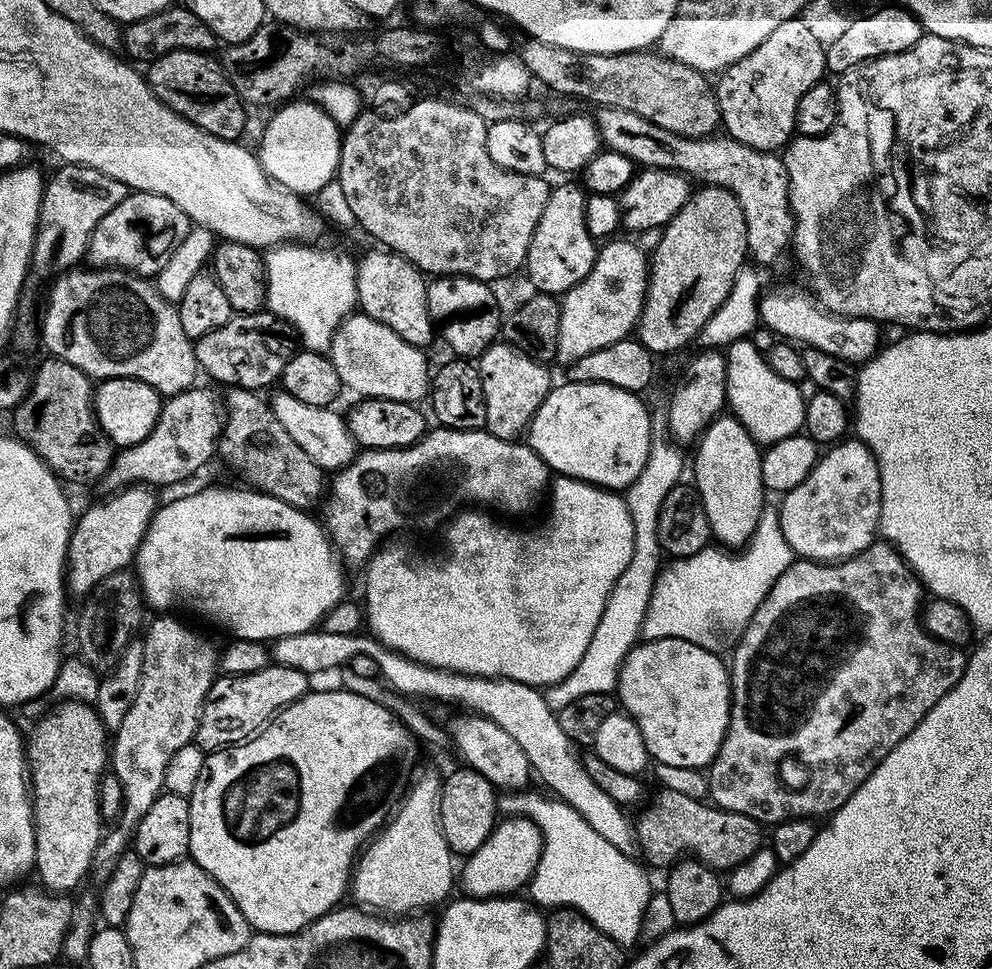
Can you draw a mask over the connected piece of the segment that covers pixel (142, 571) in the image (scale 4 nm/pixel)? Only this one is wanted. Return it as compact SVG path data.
M204 488L201 492L192 492L189 496L180 496L168 505L157 507L152 521L148 523L146 534L136 551L134 561L134 575L140 586L140 595L144 597L147 607L160 608L156 610L176 610L181 604L184 608L193 608L200 616L221 624L237 640L258 640L261 642L275 642L282 636L293 636L303 632L313 631L316 624L325 619L328 613L345 599L344 576L340 573L342 567L337 553L332 547L331 539L319 523L311 520L307 511L290 506L282 502L277 496L270 496L267 492L251 490L246 492L242 488Z

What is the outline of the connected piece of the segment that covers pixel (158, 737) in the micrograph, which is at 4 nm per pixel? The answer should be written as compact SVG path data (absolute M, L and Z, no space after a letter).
M160 614L152 625L147 625L142 636L144 645L144 661L138 694L130 706L130 710L122 718L122 722L114 730L116 741L110 744L110 772L116 775L120 788L124 791L124 816L129 822L141 820L154 806L154 802L165 791L164 775L170 758L182 746L193 743L196 739L200 711L204 708L204 700L212 688L212 681L217 679L216 664L218 668L218 652L216 648L200 632L187 628L180 620L175 620L175 615Z

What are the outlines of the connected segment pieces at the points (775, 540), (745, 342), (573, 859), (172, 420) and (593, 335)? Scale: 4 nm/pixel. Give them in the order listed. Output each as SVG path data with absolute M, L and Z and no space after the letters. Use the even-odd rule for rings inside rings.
M772 506L765 507L754 534L743 548L732 551L709 546L693 556L681 556L668 562L672 564L665 563L656 578L648 612L644 615L643 639L669 636L715 649L724 632L735 633L751 620L774 582L778 582L794 559L793 553L782 543L780 529L776 527L779 522L779 511Z
M742 339L738 341L734 341L733 344L729 345L726 348L726 359L728 362L728 369L726 370L726 386L728 387L728 399L726 401L727 407L730 409L731 415L735 416L737 420L742 422L742 426L746 426L746 430L751 436L753 436L756 441L758 441L761 445L767 446L770 444L776 444L782 438L786 438L787 436L795 436L797 433L801 431L804 427L804 402L806 399L805 393L800 393L801 390L797 385L791 384L789 380L786 378L782 378L778 374L774 374L774 370L771 366L768 365L768 361L766 359L765 353L763 351L759 352L758 349L755 348L754 345L751 344L751 339Z
M530 791L505 795L508 797L505 800L503 797L502 808L505 813L534 821L544 838L544 849L530 883L531 899L544 910L579 912L622 946L639 941L640 924L650 897L647 874L632 861L629 853L610 846L610 842L606 842L606 838L602 838L602 834L598 834L598 830L594 830L594 826L566 801Z
M193 386L179 392L173 396L167 397L160 405L160 417L154 426L154 430L150 430L150 434L146 438L142 438L142 442L138 442L129 448L119 449L113 455L112 464L108 467L102 481L102 487L105 493L115 494L125 488L133 486L157 486L156 484L180 484L183 480L188 480L195 474L199 468L204 468L208 464L208 459L218 452L220 442L220 434L224 431L226 423L226 404L215 392L217 389L200 388L201 386Z
M609 239L597 251L590 274L586 274L586 278L582 278L582 282L578 282L569 292L563 293L555 359L564 366L570 366L586 354L594 354L594 350L602 350L602 346L629 339L640 323L640 311L644 309L644 304L632 304L633 241L620 239Z

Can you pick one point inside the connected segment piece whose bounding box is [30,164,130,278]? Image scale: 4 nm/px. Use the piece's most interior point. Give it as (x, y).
(76, 197)

